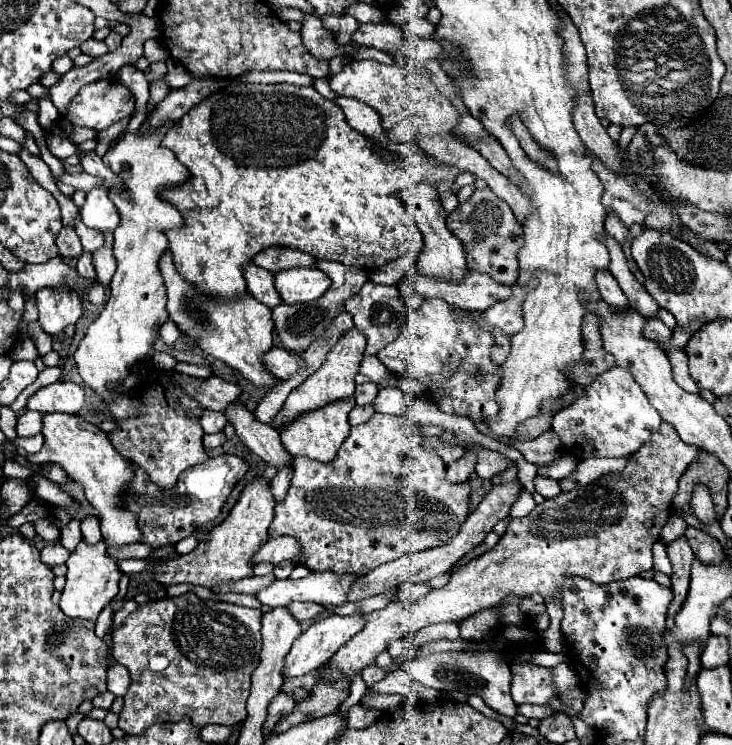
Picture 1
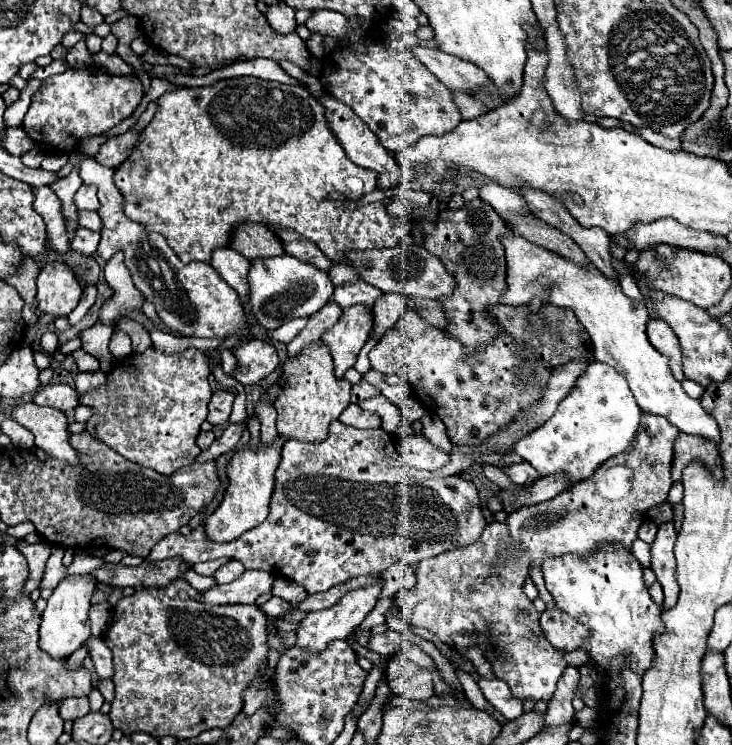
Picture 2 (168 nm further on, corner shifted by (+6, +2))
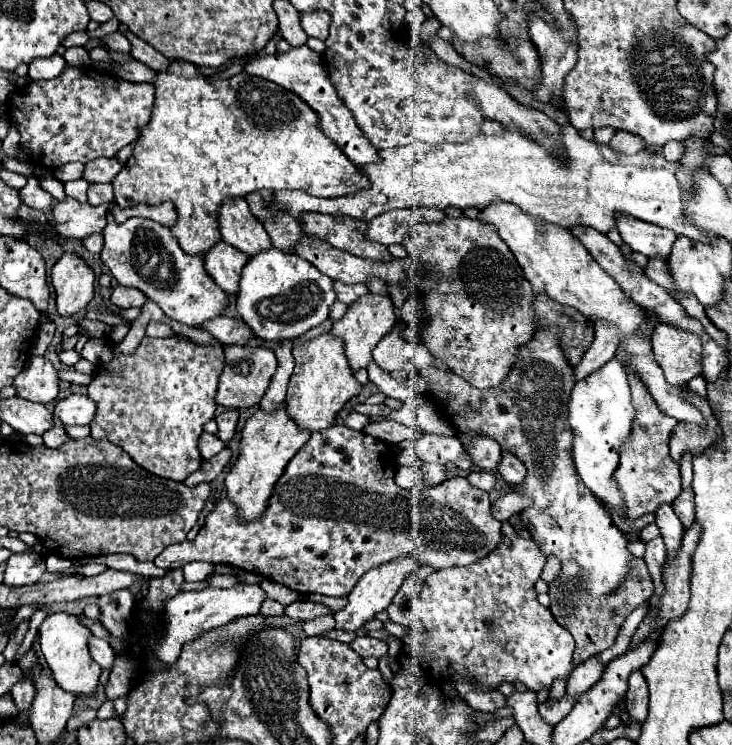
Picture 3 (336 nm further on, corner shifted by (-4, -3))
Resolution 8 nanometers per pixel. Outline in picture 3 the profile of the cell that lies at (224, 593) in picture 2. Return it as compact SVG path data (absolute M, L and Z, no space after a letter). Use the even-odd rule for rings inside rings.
M235 585L229 589L215 589L215 587L205 587L201 591L183 591L177 593L175 597L165 601L165 631L163 637L157 641L157 645L153 645L153 653L159 661L163 661L161 665L165 667L173 667L179 659L181 647L187 641L195 641L197 637L201 637L205 631L217 629L221 625L227 625L239 617L249 617L249 615L257 615L259 607L265 599L265 591L259 585Z

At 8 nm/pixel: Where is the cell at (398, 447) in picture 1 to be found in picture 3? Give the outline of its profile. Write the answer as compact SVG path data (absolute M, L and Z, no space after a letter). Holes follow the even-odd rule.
M345 425L317 431L289 461L287 469L275 483L263 517L243 521L239 519L235 503L231 503L229 497L223 497L209 511L205 525L193 541L183 541L163 549L153 563L163 569L183 567L191 561L231 565L243 571L253 571L301 595L339 593L331 597L347 597L355 587L355 581L359 581L367 569L401 555L417 553L423 565L443 569L471 565L497 549L503 535L501 523L491 517L489 493L475 489L465 477L451 477L433 489L413 493L395 485L395 469L397 465L391 447L363 431L353 431Z

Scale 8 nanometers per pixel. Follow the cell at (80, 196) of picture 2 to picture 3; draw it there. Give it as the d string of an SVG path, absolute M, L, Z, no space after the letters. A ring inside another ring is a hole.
M93 183L93 185L89 185L87 197L89 197L91 205L113 203L113 189L111 189L111 185L105 185L105 183Z

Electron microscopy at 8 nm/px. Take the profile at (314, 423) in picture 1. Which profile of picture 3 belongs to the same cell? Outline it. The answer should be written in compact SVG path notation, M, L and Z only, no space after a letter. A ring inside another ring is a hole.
M323 333L307 343L293 347L295 371L287 387L287 411L301 429L323 431L331 427L339 409L361 391L361 383L353 377L343 341L337 341L331 333Z

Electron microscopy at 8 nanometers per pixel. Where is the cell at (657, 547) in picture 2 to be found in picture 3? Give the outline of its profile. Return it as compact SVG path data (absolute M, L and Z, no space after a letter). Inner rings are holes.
M659 505L659 509L655 511L655 525L659 527L661 537L665 539L667 553L671 559L675 555L675 551L679 549L681 539L683 539L683 525L681 525L681 521L675 515L671 505Z

